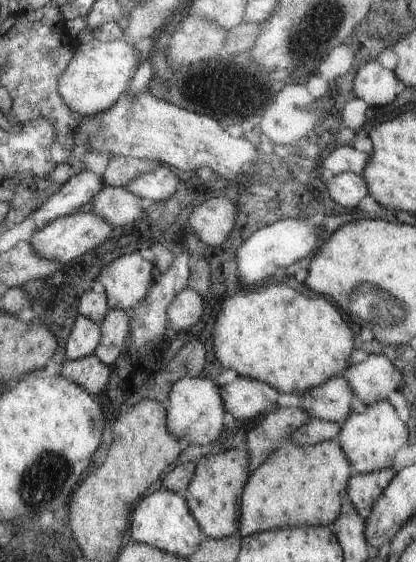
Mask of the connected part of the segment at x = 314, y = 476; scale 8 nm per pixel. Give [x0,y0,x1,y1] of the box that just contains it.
[236,418,349,536]

